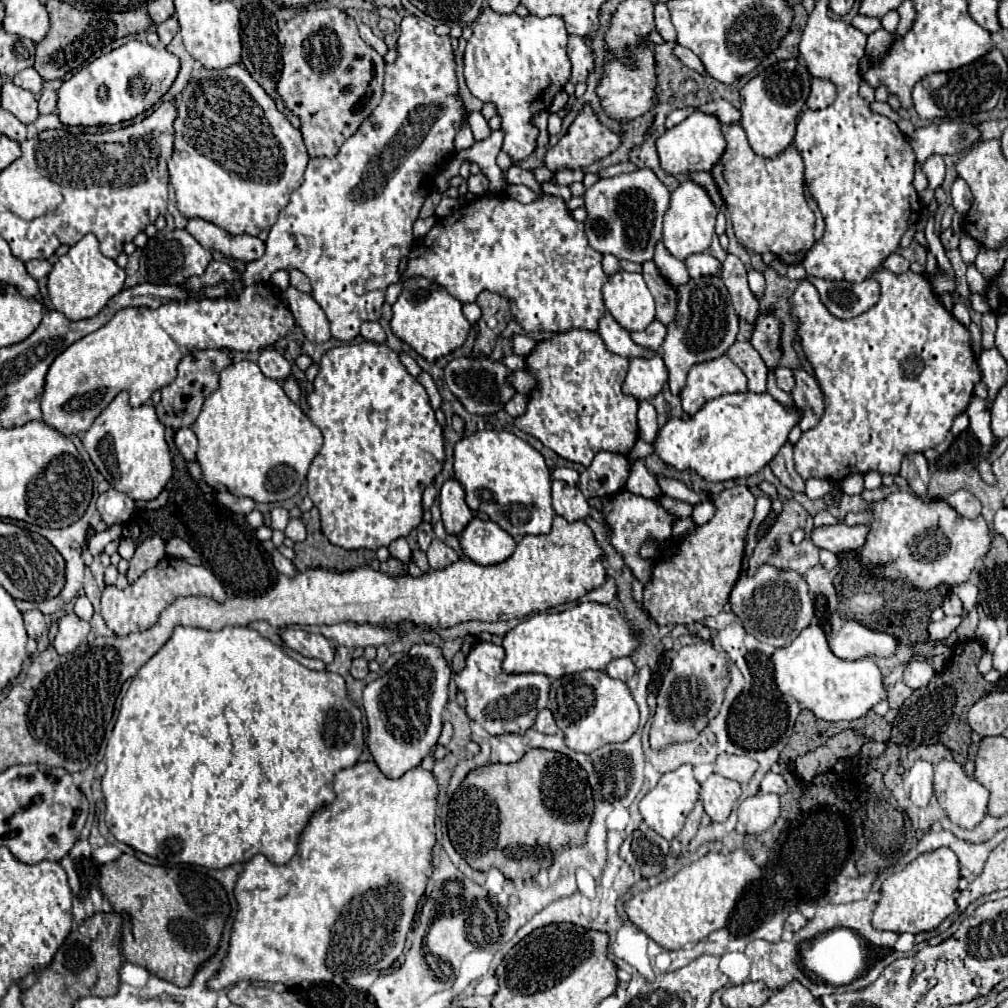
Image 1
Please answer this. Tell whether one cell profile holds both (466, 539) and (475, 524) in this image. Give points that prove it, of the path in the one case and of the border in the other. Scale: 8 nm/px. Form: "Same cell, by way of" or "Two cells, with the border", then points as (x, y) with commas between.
Same cell, by way of (470, 532)

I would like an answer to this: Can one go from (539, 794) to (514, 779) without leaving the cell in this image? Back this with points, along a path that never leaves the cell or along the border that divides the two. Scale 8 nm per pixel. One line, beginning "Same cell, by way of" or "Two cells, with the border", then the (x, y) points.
Same cell, by way of (525, 785)

